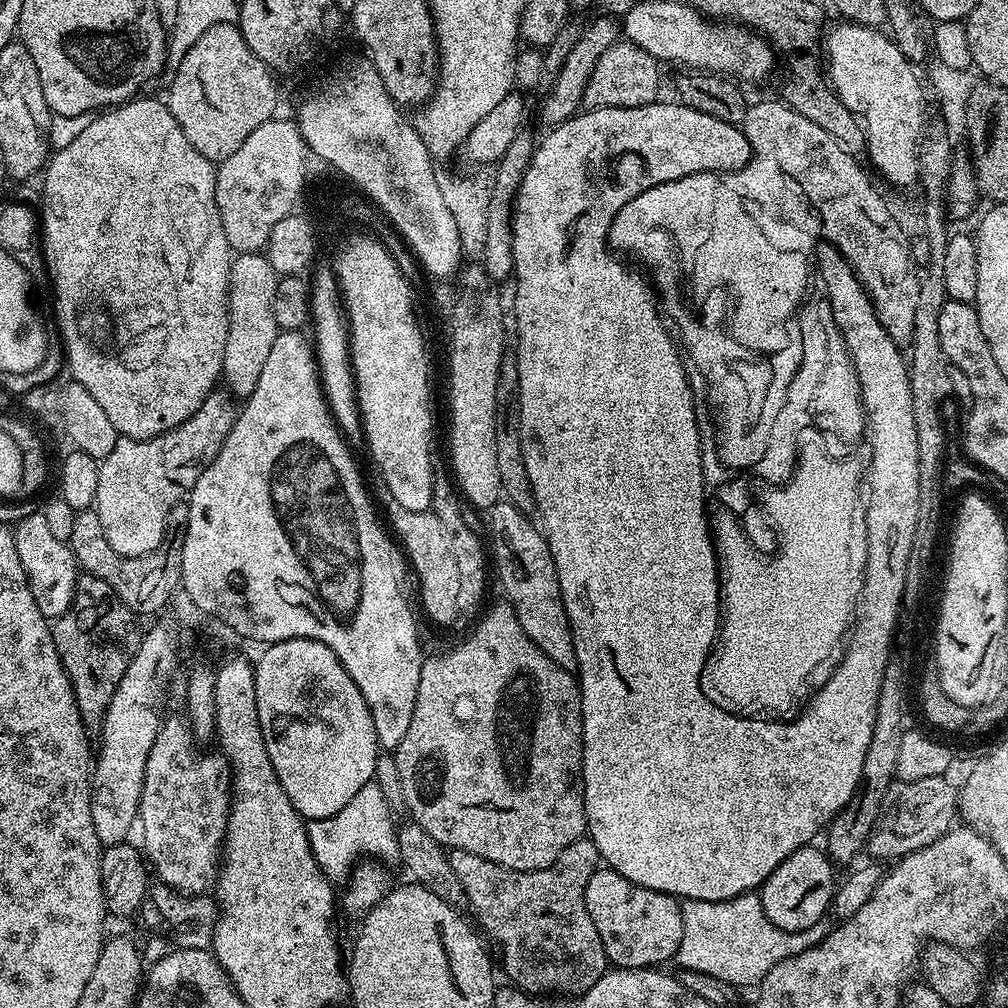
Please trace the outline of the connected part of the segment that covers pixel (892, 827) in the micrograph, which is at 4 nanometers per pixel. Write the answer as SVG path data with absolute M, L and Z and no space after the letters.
M935 776L917 780L897 779L890 786L890 790L886 790L880 819L868 839L867 855L872 855L869 857L880 862L895 862L901 856L914 854L914 850L922 850L930 846L930 842L946 835L957 816L958 788L957 785L952 785L948 778Z

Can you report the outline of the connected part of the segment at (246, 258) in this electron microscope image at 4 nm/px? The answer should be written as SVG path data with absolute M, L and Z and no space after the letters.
M242 252L232 261L228 279L228 333L222 380L228 383L227 391L233 397L246 398L256 389L262 366L274 347L278 331L274 318L277 279L274 266L270 266L267 255L260 252Z

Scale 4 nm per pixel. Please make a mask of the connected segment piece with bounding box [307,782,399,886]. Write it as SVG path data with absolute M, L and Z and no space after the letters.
M373 782L362 786L338 814L321 820L309 820L308 837L314 850L314 858L318 866L332 881L333 885L347 885L350 873L357 867L363 856L377 856L377 861L395 861L399 857L399 846L396 841L397 825L392 825L392 808L384 797L384 792Z

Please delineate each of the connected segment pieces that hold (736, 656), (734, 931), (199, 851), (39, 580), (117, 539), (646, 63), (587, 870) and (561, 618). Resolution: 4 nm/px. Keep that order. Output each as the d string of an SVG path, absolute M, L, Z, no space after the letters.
M809 437L804 446L804 464L800 464L800 476L796 476L792 488L764 496L762 506L748 512L747 525L729 513L708 512L720 570L722 619L718 643L704 663L700 685L702 694L706 694L714 706L753 718L786 711L799 698L804 683L815 674L816 668L831 658L836 643L838 648L845 639L864 590L868 539L862 477L871 462L869 447L862 450L858 460L836 464L823 450L818 450L818 442Z
M756 894L735 896L722 902L686 900L681 903L680 909L682 946L678 946L675 963L702 974L714 974L714 978L722 978L737 986L759 985L764 976L778 966L778 962L794 954L802 954L802 950L810 950L810 946L827 938L830 931L827 919L801 932L778 930L778 926L766 918L766 910L762 910L762 902Z
M183 715L172 716L163 721L162 727L159 734L154 738L154 746L150 746L150 754L146 758L146 770L144 771L144 785L142 786L142 798L140 799L140 815L138 817L138 832L141 832L144 835L144 844L142 843L142 852L146 857L147 863L150 865L151 871L157 872L159 883L168 884L172 891L177 893L184 893L185 896L203 896L205 894L211 893L213 891L216 877L220 871L220 865L222 863L222 845L224 842L225 835L228 830L228 809L232 803L232 766L228 763L228 759L225 758L219 751L213 750L213 752L204 752L208 750L198 750L198 745L195 740L192 739L192 727L188 724L187 719Z
M40 510L16 521L12 537L14 546L18 546L18 558L22 558L22 570L26 570L30 594L34 594L34 602L38 602L38 610L49 618L66 614L76 597L78 583L78 565L68 541L54 538Z
M214 390L198 406L198 410L186 422L179 424L174 430L158 434L149 440L129 440L120 438L110 454L99 461L98 494L94 511L102 522L102 530L106 534L106 542L114 546L114 550L123 556L148 556L160 547L164 531L168 525L168 515L175 504L181 503L191 493L198 482L202 470L214 462L218 450L226 442L230 430L238 415L237 405L233 397L224 390Z
M617 42L598 58L594 74L586 82L583 107L590 108L637 108L657 103L660 92L660 68L655 56L636 44Z
M591 838L570 842L550 866L529 872L500 868L470 850L454 848L447 855L462 884L467 907L480 919L479 931L500 947L504 972L515 987L529 994L557 992L579 998L604 976L608 955L584 905L586 882L602 864Z
M501 502L487 513L488 532L492 535L490 552L496 555L496 572L500 575L500 584L504 587L507 603L512 605L514 614L526 630L530 642L546 654L562 670L575 673L578 658L574 650L574 638L562 602L562 590L558 586L558 570L550 554L550 546L544 540L544 533L527 515L516 509L513 504Z

